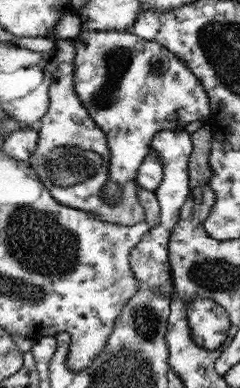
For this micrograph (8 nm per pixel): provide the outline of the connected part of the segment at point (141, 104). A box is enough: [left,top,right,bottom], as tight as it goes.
[74,30,211,206]

